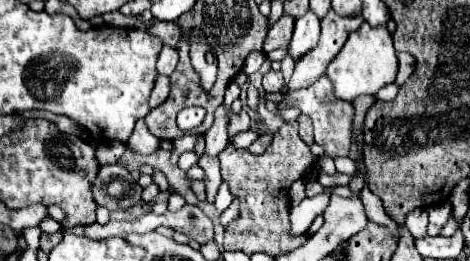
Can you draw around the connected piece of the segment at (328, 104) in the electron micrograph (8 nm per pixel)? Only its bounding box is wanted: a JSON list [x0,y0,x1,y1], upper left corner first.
[278,80,354,158]

